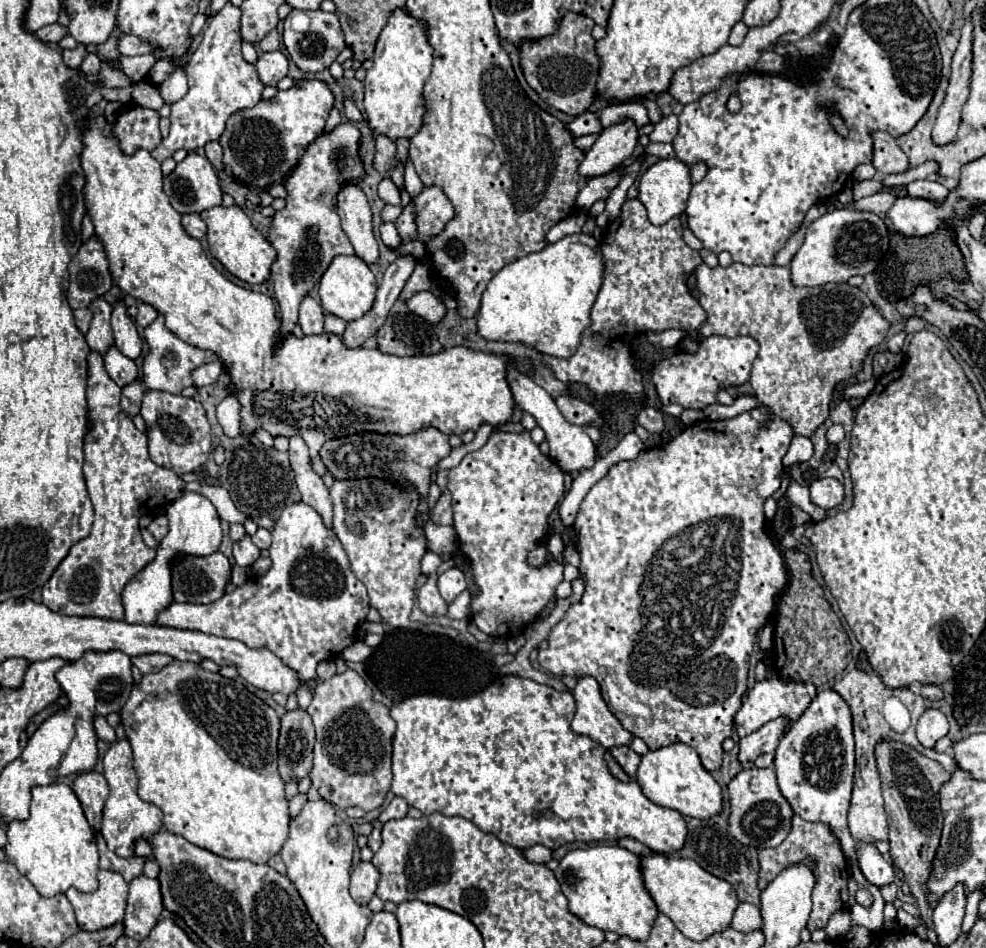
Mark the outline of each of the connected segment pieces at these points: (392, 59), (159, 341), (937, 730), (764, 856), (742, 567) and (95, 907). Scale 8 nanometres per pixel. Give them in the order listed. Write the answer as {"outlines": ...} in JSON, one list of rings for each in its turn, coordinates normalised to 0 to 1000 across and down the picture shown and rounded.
{"outlines":[[[[402,8],[383,38],[383,46],[377,61],[379,70],[373,74],[369,84],[369,112],[379,143],[389,141],[398,148],[418,146],[426,137],[430,124],[428,91],[430,84],[436,80],[438,55],[440,53],[434,42],[432,23],[420,19],[410,8]]],[[[160,333],[148,348],[146,348],[146,357],[150,361],[152,373],[146,378],[146,388],[144,388],[144,401],[150,409],[154,411],[164,411],[164,414],[172,414],[172,416],[183,416],[187,409],[195,407],[195,390],[201,388],[203,384],[215,382],[219,380],[219,376],[215,371],[207,371],[203,367],[191,365],[189,361],[185,361],[183,357],[178,357],[168,344],[166,344],[166,335]]],[[[947,747],[939,749],[929,764],[929,774],[931,774],[931,781],[937,789],[947,789],[947,785],[961,774],[959,755]]],[[[811,861],[803,863],[803,878],[799,880],[799,884],[789,892],[789,895],[775,895],[771,897],[771,939],[795,916],[799,916],[801,911],[811,909],[813,905],[828,905],[830,916],[828,916],[828,937],[824,939],[824,964],[819,970],[819,981],[826,983],[830,979],[838,979],[842,966],[850,960],[856,960],[860,956],[860,926],[862,926],[862,918],[860,918],[860,909],[858,903],[854,899],[852,886],[846,882],[844,873],[840,869],[826,869],[826,867],[817,867]]],[[[771,426],[738,443],[712,443],[708,447],[702,447],[694,451],[692,458],[688,458],[682,466],[671,470],[671,475],[651,475],[645,485],[625,489],[609,508],[604,508],[598,515],[582,549],[582,559],[586,561],[586,582],[590,586],[588,605],[592,605],[594,610],[592,629],[586,637],[580,637],[574,643],[572,652],[560,662],[556,671],[556,686],[546,688],[548,703],[560,709],[562,713],[602,713],[609,724],[613,722],[613,715],[619,713],[631,726],[633,732],[637,732],[641,738],[649,738],[663,753],[661,764],[653,759],[637,759],[637,755],[627,755],[637,772],[651,778],[659,791],[684,783],[694,783],[708,793],[712,808],[718,814],[724,814],[732,808],[732,783],[740,778],[744,772],[744,755],[753,743],[753,732],[757,730],[759,692],[767,677],[767,665],[777,658],[791,624],[795,622],[795,616],[799,614],[795,589],[775,559],[775,527],[791,515],[795,500],[793,483],[801,470],[803,460],[803,449],[795,441],[781,435],[779,428]]],[[[101,918],[99,926],[101,935],[97,937],[97,941],[85,943],[77,937],[71,937],[67,941],[67,947],[77,962],[79,977],[87,983],[97,983],[124,973],[128,960],[128,928],[120,920],[112,918]]]]}

